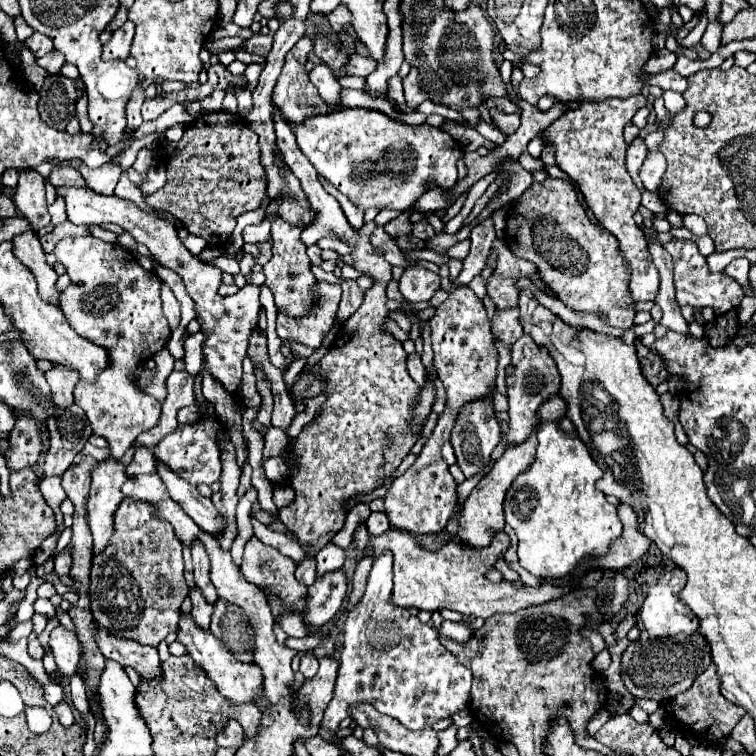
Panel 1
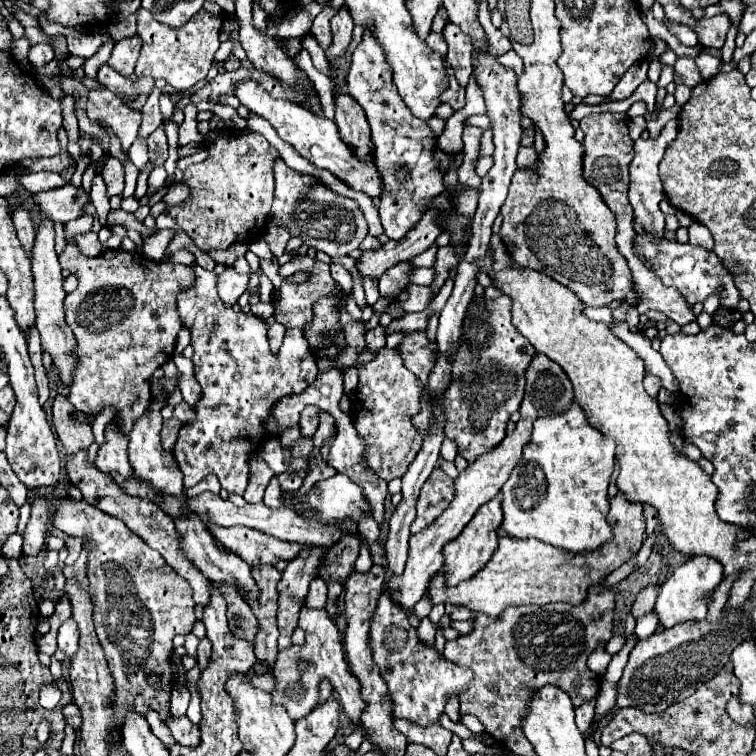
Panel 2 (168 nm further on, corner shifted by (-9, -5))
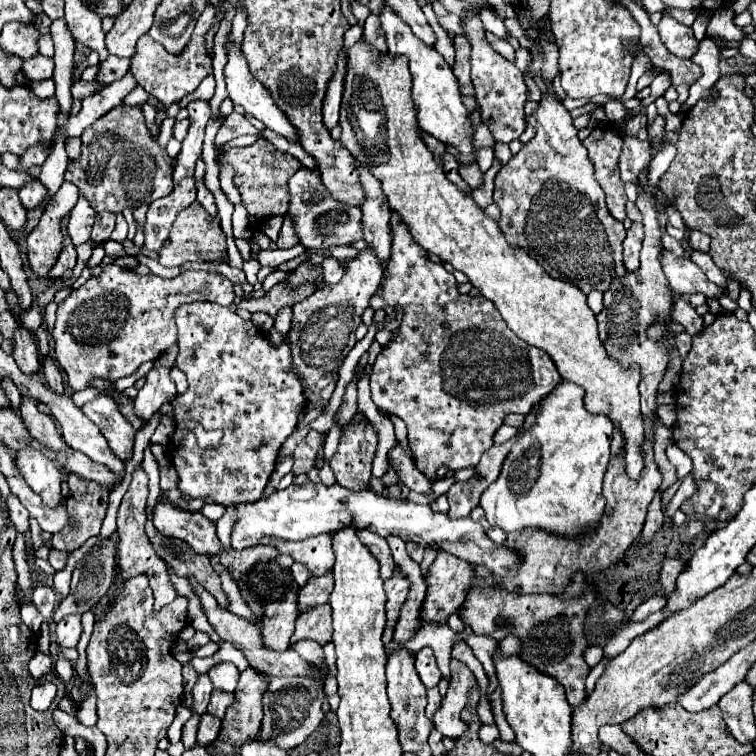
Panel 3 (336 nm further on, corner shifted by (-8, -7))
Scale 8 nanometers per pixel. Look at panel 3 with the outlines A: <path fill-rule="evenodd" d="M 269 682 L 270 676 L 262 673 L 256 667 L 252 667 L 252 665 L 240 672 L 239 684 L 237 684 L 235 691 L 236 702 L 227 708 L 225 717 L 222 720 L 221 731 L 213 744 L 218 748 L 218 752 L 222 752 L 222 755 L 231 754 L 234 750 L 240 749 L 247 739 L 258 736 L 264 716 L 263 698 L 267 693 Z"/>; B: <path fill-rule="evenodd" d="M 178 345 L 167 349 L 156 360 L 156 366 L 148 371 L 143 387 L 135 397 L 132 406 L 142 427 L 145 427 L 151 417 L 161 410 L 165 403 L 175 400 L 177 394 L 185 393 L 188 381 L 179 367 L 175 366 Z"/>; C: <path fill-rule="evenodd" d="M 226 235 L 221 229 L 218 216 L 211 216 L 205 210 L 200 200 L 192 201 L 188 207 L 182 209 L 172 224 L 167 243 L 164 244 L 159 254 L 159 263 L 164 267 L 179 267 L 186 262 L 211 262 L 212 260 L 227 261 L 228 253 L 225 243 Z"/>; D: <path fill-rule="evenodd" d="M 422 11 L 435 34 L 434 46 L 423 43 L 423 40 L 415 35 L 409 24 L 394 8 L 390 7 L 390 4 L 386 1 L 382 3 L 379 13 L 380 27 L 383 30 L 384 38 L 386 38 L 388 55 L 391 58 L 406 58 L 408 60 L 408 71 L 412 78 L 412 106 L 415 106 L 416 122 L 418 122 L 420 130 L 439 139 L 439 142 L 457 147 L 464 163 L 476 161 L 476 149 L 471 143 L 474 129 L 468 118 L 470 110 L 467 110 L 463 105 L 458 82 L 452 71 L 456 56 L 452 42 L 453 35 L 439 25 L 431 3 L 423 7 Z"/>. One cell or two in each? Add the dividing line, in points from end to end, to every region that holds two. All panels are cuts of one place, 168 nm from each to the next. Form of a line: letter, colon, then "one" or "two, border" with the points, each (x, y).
A: one
B: two, border (174, 365), (169, 371), (169, 376), (174, 383), (177, 393)
C: one
D: two, border (434, 46), (442, 56), (451, 66)

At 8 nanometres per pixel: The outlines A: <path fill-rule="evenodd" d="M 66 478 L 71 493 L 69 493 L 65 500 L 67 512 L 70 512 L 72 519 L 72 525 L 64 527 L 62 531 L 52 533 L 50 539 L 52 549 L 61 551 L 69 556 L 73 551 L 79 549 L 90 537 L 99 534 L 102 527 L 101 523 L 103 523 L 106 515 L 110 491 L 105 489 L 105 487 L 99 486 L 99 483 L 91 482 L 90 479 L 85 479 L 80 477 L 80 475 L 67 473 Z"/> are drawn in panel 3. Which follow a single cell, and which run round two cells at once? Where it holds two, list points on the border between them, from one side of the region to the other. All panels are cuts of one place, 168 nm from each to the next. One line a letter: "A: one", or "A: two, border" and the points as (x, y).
A: one

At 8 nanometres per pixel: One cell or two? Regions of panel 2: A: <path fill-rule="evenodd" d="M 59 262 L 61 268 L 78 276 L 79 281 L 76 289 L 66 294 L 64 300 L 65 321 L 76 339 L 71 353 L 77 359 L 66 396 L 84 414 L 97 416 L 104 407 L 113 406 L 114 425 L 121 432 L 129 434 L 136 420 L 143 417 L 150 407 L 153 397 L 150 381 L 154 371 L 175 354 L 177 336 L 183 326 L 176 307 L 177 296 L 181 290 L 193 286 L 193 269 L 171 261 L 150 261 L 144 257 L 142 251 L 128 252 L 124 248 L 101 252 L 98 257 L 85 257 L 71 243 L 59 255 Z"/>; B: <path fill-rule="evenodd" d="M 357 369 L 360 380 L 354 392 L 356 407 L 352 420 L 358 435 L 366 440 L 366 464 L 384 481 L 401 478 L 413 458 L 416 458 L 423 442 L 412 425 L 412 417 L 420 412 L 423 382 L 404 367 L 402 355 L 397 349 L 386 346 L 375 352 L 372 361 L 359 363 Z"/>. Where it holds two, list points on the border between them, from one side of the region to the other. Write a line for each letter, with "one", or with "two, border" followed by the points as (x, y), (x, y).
A: one
B: one

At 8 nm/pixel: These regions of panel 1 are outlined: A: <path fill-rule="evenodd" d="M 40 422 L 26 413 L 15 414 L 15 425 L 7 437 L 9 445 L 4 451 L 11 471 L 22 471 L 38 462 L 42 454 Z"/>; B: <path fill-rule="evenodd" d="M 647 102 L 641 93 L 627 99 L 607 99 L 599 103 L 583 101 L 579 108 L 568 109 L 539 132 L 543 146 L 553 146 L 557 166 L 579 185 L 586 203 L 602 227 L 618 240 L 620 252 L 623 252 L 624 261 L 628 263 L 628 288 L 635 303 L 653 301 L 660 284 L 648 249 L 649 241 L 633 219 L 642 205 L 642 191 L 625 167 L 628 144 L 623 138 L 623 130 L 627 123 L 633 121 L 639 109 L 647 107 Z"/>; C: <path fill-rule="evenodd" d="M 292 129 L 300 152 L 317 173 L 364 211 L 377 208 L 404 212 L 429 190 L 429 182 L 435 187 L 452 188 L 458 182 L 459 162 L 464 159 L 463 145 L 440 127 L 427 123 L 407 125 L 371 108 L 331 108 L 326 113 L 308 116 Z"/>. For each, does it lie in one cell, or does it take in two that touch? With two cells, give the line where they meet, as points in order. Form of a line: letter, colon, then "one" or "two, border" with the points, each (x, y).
A: one
B: one
C: one

